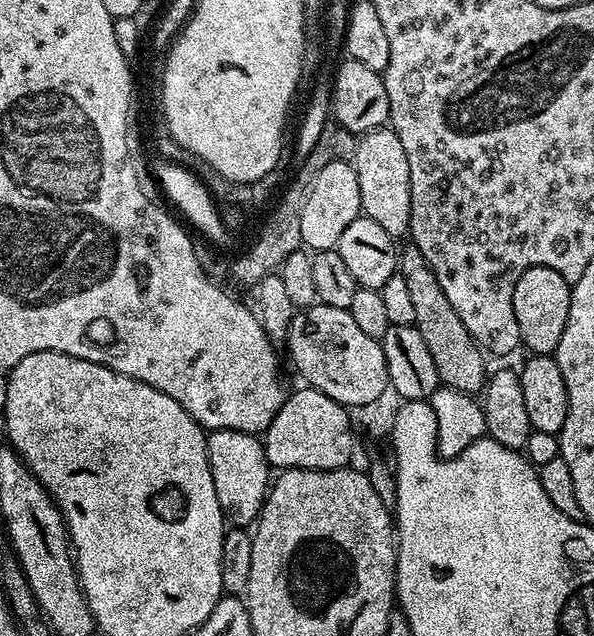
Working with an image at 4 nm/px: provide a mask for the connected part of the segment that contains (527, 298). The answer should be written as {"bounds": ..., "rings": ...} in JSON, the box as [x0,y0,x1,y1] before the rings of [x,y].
{"bounds":[511,265,571,355],"rings":[[[544,265],[529,267],[517,279],[511,296],[513,315],[517,319],[517,331],[522,348],[531,355],[551,355],[561,343],[561,334],[565,332],[565,323],[569,319],[569,303],[571,302],[571,285],[557,271]]]}

